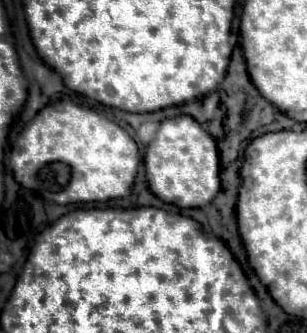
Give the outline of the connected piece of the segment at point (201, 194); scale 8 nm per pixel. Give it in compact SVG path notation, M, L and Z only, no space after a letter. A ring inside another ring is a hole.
M177 116L163 120L157 136L147 146L145 172L149 188L163 202L179 208L201 208L219 192L219 154L215 140L191 118Z

